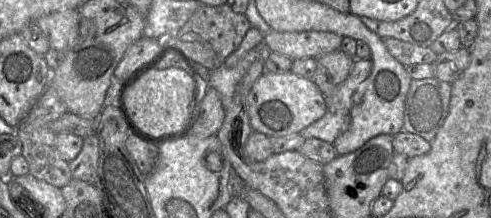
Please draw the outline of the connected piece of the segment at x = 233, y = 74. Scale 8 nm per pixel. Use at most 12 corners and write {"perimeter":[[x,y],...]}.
{"perimeter":[[259,47],[246,53],[235,67],[211,71],[209,85],[220,95],[225,111],[236,86],[258,57]]}

